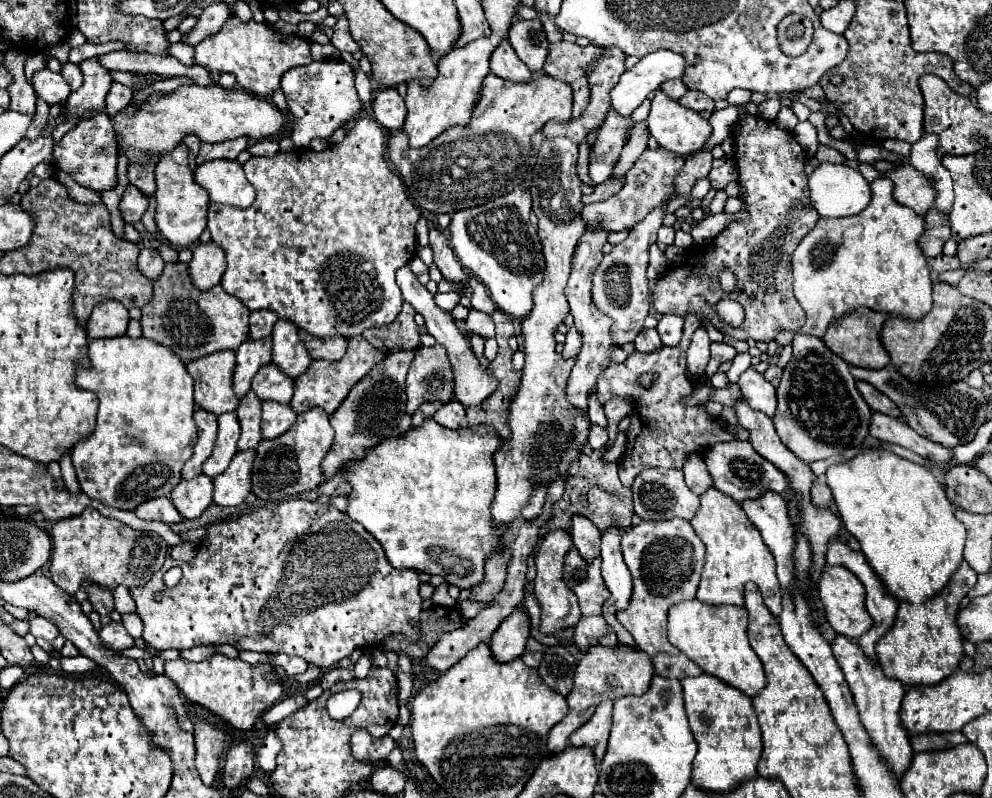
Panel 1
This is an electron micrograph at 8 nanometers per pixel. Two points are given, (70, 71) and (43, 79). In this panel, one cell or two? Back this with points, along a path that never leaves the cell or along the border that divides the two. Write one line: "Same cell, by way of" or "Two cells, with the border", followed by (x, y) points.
Two cells, with the border (60, 73), (62, 75), (62, 78), (64, 78), (64, 80), (66, 80), (66, 82), (68, 82), (68, 84), (70, 85), (71, 92)

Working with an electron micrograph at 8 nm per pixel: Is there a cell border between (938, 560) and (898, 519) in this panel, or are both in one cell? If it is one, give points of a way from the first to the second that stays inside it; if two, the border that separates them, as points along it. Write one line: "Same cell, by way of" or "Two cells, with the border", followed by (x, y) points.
Same cell, by way of (913, 544)

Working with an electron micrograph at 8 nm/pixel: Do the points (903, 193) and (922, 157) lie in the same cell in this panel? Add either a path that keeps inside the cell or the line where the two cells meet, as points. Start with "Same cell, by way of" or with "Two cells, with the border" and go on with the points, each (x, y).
Two cells, with the border (906, 160), (909, 161), (909, 163), (914, 168), (916, 168), (917, 171), (923, 172), (932, 181), (933, 187), (936, 189), (935, 207)

